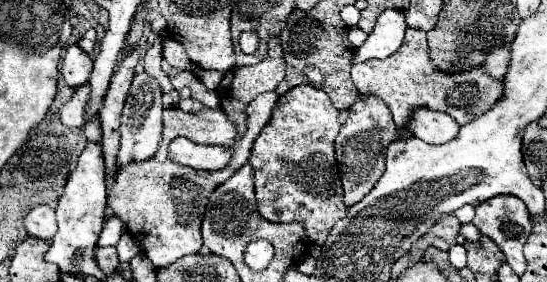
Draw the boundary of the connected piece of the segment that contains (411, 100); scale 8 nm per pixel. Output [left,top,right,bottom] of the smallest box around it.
[351,28,503,130]

